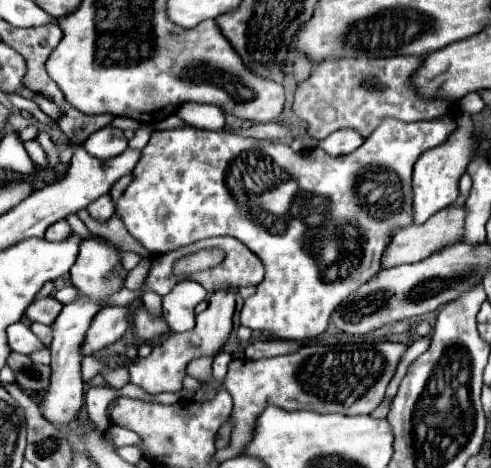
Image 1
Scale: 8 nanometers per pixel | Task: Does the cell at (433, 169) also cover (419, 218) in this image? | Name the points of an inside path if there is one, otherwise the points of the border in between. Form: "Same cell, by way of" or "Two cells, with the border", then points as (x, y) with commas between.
Same cell, by way of (433, 185), (424, 209)

